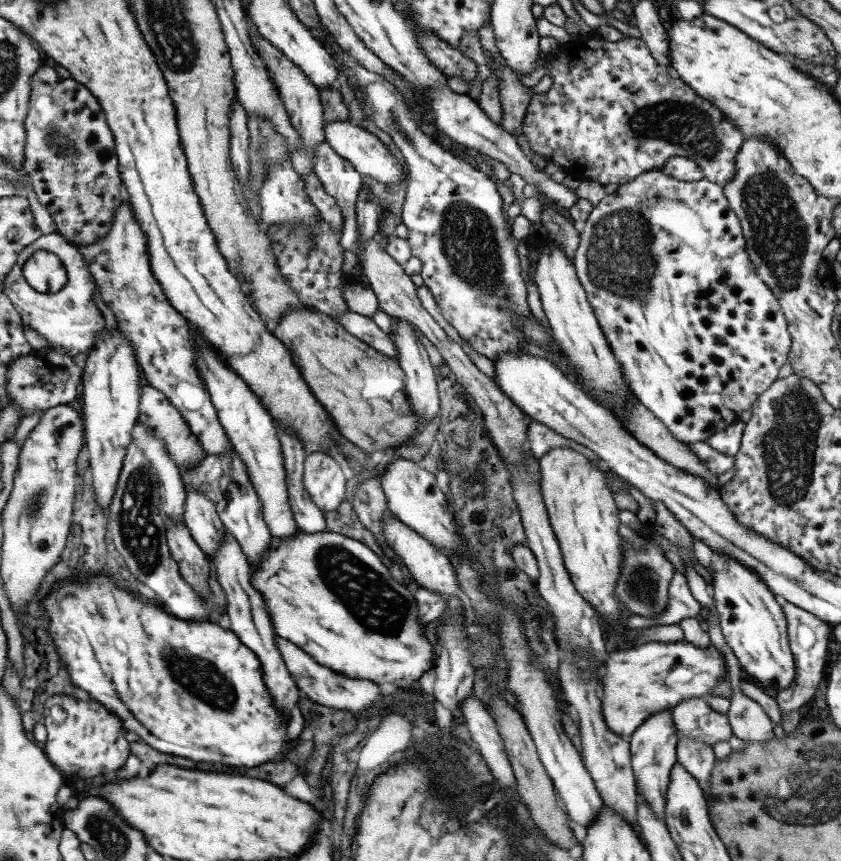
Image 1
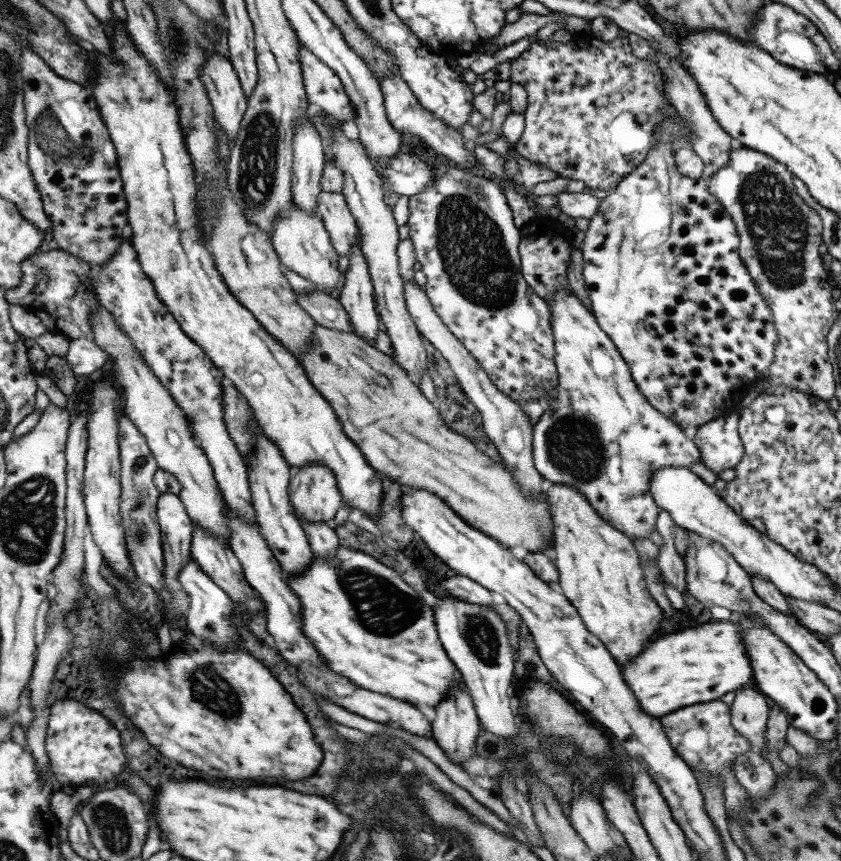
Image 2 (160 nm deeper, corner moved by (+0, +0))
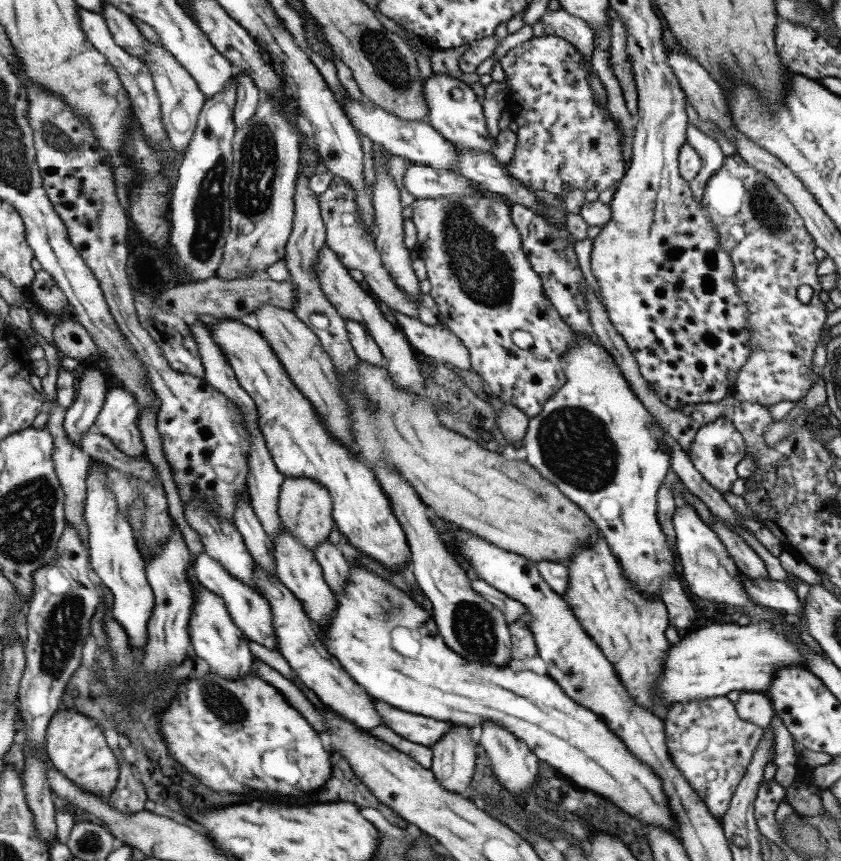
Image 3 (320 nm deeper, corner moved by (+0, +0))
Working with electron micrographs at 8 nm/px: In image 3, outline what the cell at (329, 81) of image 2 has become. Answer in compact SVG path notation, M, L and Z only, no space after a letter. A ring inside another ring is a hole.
M346 94L346 99L347 103L343 107L346 117L356 131L367 136L374 144L379 144L391 155L400 156L417 165L456 171L458 150L436 130L433 130L427 122L401 120L372 102L364 101L364 104L361 104L348 94Z

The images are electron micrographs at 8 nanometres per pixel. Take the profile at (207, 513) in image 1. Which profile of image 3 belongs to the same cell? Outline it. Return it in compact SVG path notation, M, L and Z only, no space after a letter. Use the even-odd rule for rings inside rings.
M204 552L199 553L199 556L193 560L192 574L195 575L200 586L205 586L207 590L221 597L231 620L237 625L237 628L241 629L247 640L259 643L269 650L275 650L276 638L272 627L270 606L257 590L253 590L244 582L233 578L216 560Z

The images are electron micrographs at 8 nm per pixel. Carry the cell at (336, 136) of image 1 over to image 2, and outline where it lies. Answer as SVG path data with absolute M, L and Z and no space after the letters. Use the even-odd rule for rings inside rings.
M364 150L364 153L368 156L379 178L385 177L390 184L391 190L401 197L416 195L431 182L432 170L428 167L425 160L419 159L417 156L409 155L405 151L400 151L390 156L388 162L379 162L376 160L376 156L372 156L371 153L366 152L366 150Z

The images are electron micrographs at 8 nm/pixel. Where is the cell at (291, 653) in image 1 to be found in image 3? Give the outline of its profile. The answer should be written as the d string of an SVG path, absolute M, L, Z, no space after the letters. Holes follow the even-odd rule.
M374 700L374 707L383 726L390 728L397 736L428 749L450 730L448 722L403 712L382 700Z

